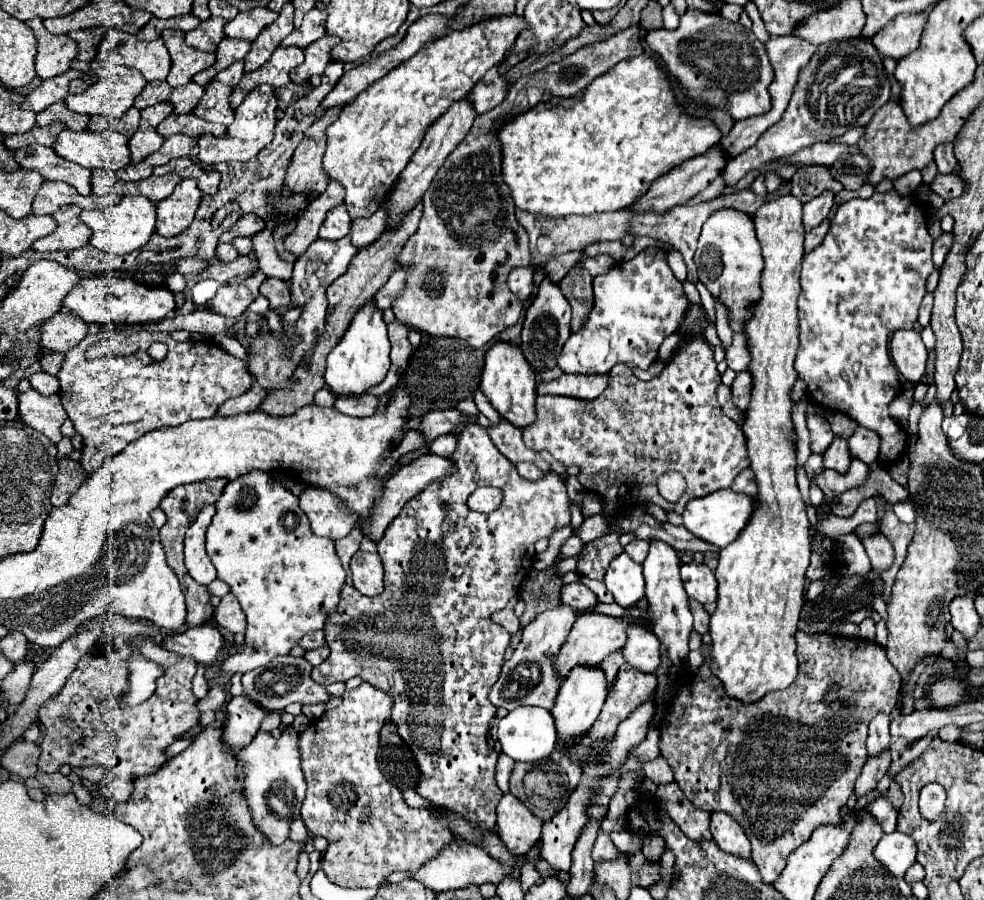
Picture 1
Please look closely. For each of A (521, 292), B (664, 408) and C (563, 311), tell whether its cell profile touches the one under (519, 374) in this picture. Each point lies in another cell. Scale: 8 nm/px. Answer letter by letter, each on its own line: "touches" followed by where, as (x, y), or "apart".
A: apart
B: touches (535, 414)
C: touches (526, 360)

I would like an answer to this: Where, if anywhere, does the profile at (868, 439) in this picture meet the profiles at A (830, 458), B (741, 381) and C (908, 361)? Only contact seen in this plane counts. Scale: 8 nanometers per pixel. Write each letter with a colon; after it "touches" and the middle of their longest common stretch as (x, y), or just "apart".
A: touches (848, 450)
B: apart
C: apart

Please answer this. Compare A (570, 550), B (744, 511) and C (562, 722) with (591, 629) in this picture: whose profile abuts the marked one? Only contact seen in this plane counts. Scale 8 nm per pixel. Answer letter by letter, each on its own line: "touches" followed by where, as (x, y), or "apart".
A: apart
B: apart
C: touches (579, 665)

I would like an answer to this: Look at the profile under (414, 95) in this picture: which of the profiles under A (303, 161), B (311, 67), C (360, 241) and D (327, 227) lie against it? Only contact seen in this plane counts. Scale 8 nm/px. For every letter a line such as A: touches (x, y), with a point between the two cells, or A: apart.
A: touches (327, 141)
B: apart
C: touches (370, 214)
D: touches (347, 211)

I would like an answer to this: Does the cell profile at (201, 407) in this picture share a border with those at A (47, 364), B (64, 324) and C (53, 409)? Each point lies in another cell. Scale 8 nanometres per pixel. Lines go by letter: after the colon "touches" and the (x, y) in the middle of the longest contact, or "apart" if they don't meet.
A: touches (61, 365)
B: touches (75, 345)
C: touches (62, 406)

